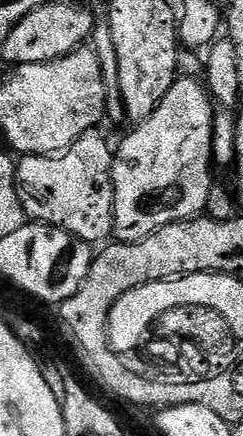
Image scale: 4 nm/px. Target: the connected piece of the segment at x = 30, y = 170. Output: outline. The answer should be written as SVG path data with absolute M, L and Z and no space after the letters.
M99 130L87 131L82 137L78 137L78 141L74 141L65 151L61 151L58 155L25 155L16 163L16 192L20 198L20 204L24 210L25 216L29 220L45 223L48 227L61 227L63 231L68 231L76 239L89 245L103 244L104 238L112 235L112 161L114 158L113 148L108 148L106 140L100 136Z

